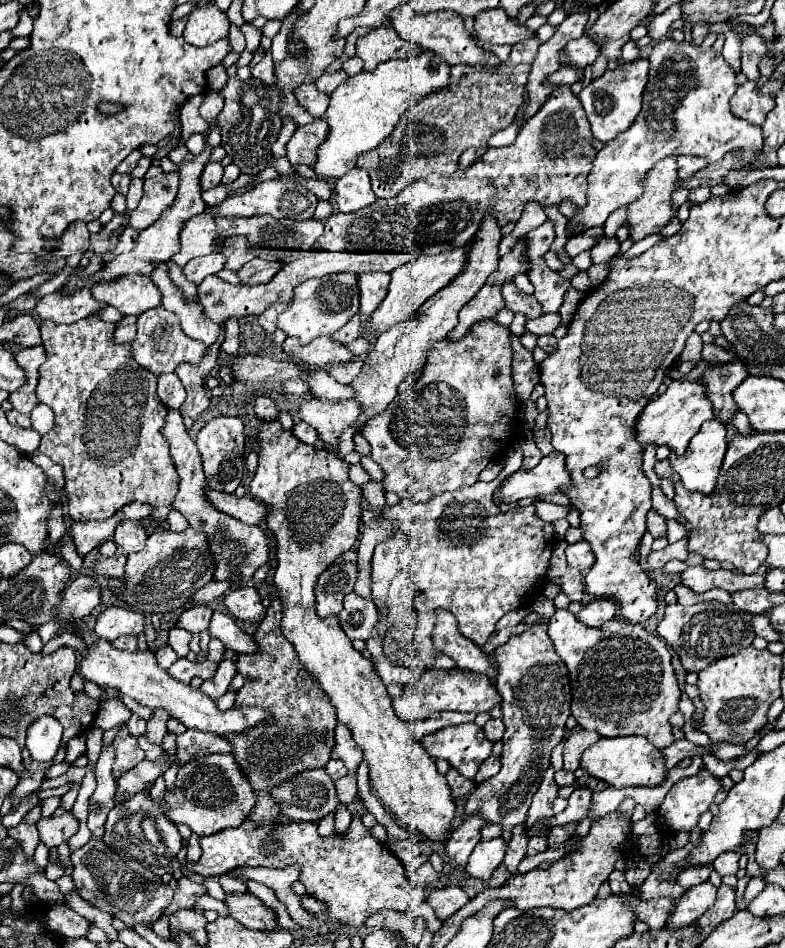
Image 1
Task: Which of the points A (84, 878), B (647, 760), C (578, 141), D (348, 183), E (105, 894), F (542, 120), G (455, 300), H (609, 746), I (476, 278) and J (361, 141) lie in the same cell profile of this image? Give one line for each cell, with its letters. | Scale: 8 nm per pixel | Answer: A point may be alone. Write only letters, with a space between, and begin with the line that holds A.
A E
B H
C F
D
G I
J

